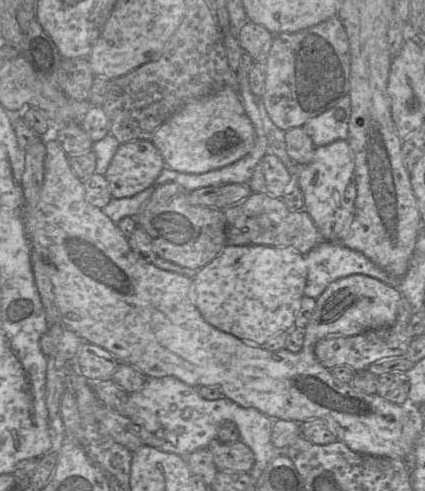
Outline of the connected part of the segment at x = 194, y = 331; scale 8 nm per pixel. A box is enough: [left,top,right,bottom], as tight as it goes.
[24,135,409,462]

